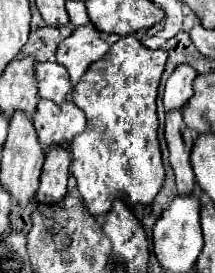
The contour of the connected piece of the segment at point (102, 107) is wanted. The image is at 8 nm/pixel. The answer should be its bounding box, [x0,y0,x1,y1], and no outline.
[70,35,166,217]

